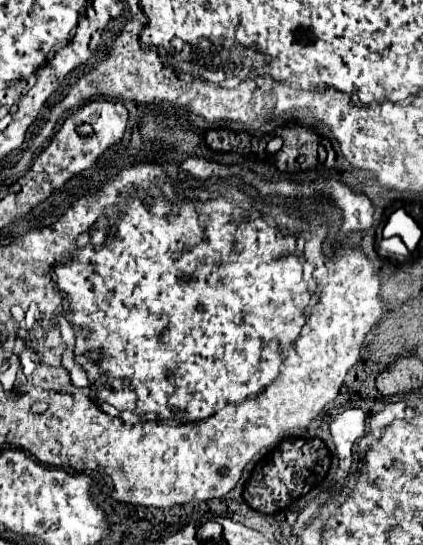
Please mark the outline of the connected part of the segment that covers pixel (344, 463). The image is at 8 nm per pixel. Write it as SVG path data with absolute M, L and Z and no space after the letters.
M360 408L344 410L336 420L330 424L330 432L336 444L338 454L338 476L346 476L352 464L352 446L354 442L364 436L366 430L366 414Z

